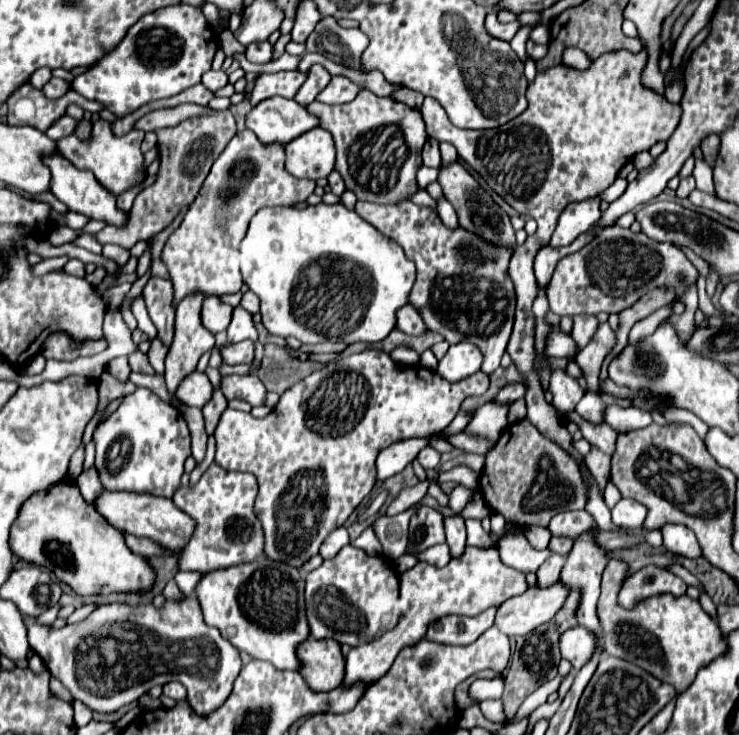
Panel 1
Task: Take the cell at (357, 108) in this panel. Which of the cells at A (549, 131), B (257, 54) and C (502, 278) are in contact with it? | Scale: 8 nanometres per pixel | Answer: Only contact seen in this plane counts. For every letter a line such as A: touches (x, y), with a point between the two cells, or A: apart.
A: touches (424, 123)
B: apart
C: touches (382, 203)

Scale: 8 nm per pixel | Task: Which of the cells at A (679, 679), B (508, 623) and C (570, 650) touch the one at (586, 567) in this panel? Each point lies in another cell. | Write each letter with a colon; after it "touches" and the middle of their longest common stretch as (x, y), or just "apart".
A: touches (599, 596)
B: touches (564, 585)
C: touches (588, 630)

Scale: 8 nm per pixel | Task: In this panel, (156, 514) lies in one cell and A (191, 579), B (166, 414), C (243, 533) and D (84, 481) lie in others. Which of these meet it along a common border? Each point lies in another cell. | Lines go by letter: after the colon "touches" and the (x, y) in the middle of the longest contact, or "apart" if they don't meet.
A: apart
B: touches (138, 493)
C: touches (190, 516)
D: touches (98, 497)

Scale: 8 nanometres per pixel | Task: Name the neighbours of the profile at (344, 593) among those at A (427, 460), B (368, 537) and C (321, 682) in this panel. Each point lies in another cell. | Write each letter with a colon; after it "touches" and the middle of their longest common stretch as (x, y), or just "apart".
A: apart
B: touches (365, 550)
C: touches (325, 638)

